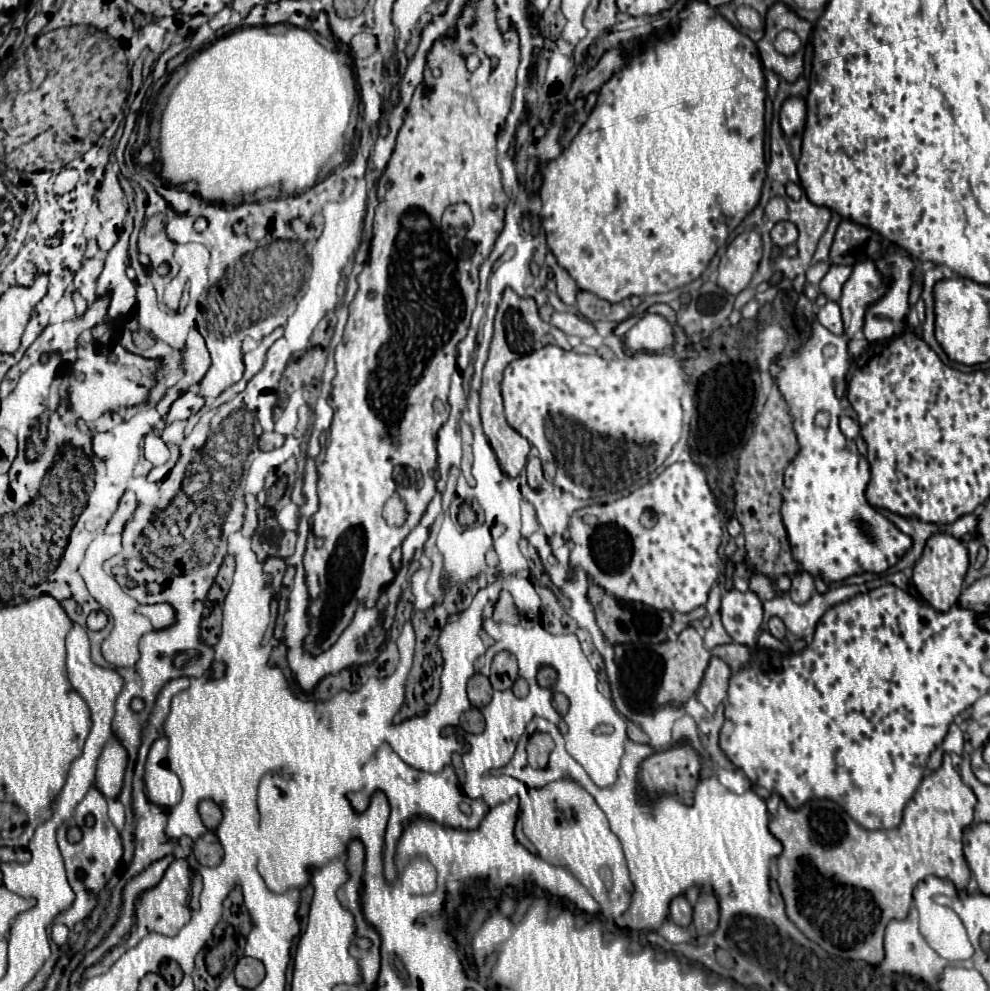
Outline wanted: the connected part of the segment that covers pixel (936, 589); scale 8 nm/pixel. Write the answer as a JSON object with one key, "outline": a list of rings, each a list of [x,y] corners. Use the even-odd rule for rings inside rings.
{"outline":[[[936,533],[936,535],[932,535],[932,539],[928,539],[926,549],[914,567],[912,583],[918,589],[918,593],[922,595],[922,599],[926,599],[936,611],[944,613],[944,611],[952,609],[954,605],[958,605],[966,571],[968,571],[968,551],[962,545],[962,541],[952,539],[952,535]]]}

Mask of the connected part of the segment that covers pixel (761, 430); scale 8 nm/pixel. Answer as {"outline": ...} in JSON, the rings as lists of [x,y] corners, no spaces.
{"outline":[[[772,379],[770,397],[764,405],[764,411],[756,419],[752,437],[740,453],[738,475],[734,481],[734,516],[740,521],[742,533],[746,537],[746,555],[754,569],[766,575],[770,581],[778,581],[782,575],[794,577],[800,571],[800,565],[792,557],[788,533],[780,515],[784,469],[800,451],[796,433],[792,429],[792,421],[794,419],[788,413],[788,405],[776,385],[776,379]]]}

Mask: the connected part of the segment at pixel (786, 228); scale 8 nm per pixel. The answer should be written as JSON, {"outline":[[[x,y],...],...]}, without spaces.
{"outline":[[[792,221],[776,223],[776,227],[772,229],[770,235],[772,235],[772,241],[782,249],[796,243],[796,239],[798,239],[798,231],[796,231],[796,225]]]}

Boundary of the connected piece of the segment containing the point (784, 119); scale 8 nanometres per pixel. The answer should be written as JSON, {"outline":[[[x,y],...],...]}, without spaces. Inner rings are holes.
{"outline":[[[790,97],[784,101],[780,111],[780,125],[786,137],[792,137],[794,133],[804,129],[806,121],[806,101],[802,97]]]}

